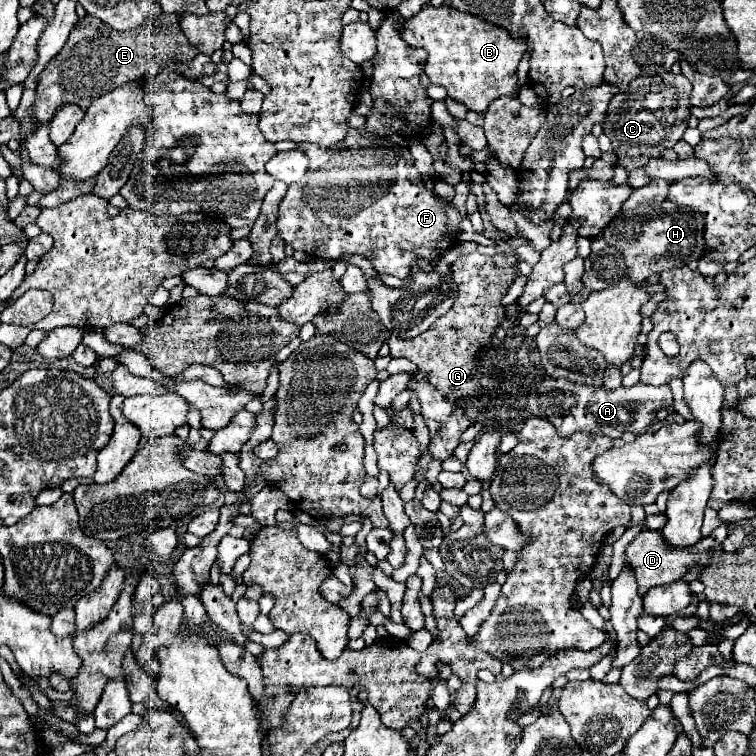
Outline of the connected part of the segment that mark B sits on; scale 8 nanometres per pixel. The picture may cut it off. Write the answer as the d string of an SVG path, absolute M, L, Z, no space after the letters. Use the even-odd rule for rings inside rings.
M425 3L417 15L403 21L401 37L407 45L423 47L429 53L429 59L425 65L425 73L429 75L429 79L435 85L445 87L451 99L465 103L471 111L483 113L483 111L487 111L489 103L495 101L497 97L515 95L517 65L519 65L521 57L525 55L525 43L521 39L511 39L511 35L507 35L507 31L503 31L501 27L495 27L483 19L477 19L475 15L451 9L447 5L433 7L431 3Z

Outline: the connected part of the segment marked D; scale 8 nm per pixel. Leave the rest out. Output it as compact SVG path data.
M645 529L641 531L625 549L625 565L633 571L635 579L637 579L637 587L639 587L639 595L641 599L645 597L645 593L651 589L651 587L659 587L659 585L669 585L673 581L679 581L683 577L683 571L689 571L693 565L699 565L697 557L697 547L689 547L687 551L683 549L675 549L675 547L669 547L665 541L663 541L663 535L659 531L651 531L651 529Z

